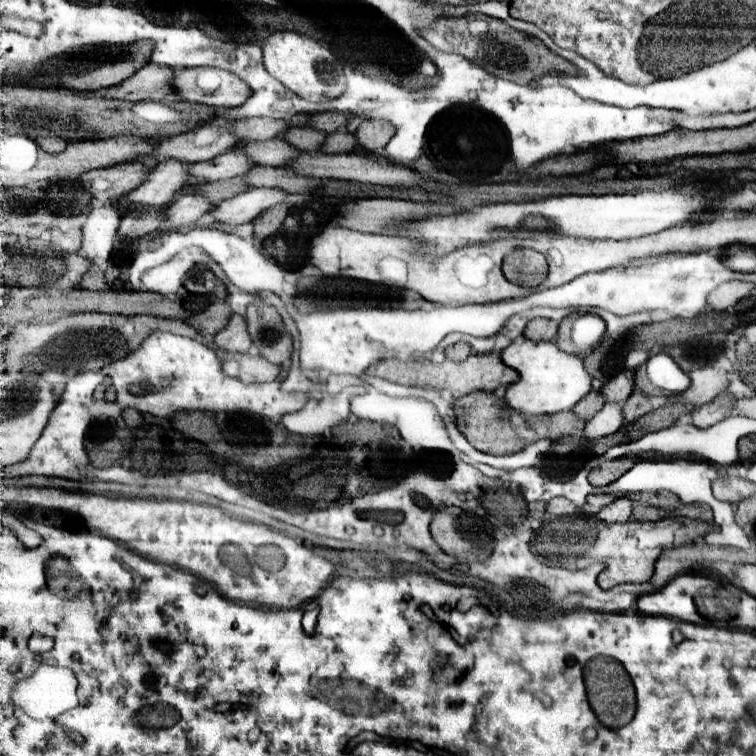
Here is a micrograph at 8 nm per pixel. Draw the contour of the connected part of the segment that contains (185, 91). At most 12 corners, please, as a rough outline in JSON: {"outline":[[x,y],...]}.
{"outline":[[179,68],[181,100],[239,106],[251,92],[221,68]]}

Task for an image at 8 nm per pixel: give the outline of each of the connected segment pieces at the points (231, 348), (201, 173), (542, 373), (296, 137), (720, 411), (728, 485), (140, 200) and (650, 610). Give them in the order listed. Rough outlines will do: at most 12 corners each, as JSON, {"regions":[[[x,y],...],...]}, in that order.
{"regions":[[[231,314],[227,326],[215,334],[217,348],[247,352],[245,318]],[[229,150],[213,160],[189,164],[191,180],[243,176],[247,164],[239,152]],[[515,340],[505,402],[525,416],[571,410],[589,394],[583,360],[555,342]],[[291,126],[285,140],[297,150],[317,152],[325,132],[311,126]],[[735,396],[715,398],[691,412],[691,424],[709,428],[727,418]],[[717,478],[713,492],[735,504],[753,494],[753,484]],[[175,160],[159,162],[121,204],[167,206],[187,176]],[[681,574],[659,592],[641,596],[643,614],[707,624],[693,598],[711,585],[699,574]]]}

